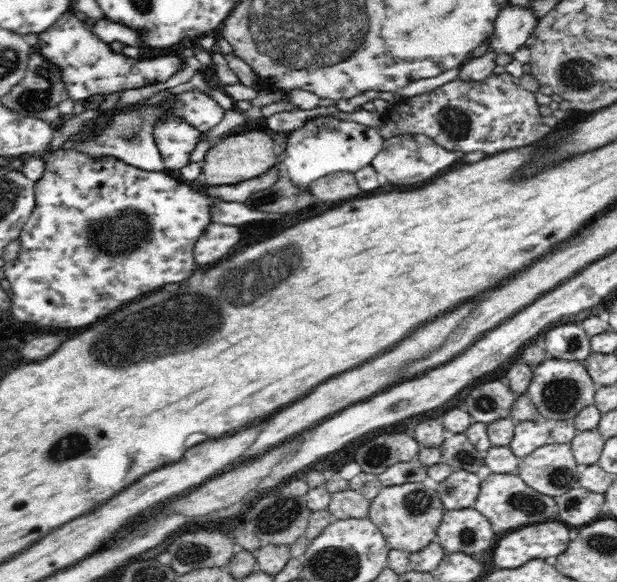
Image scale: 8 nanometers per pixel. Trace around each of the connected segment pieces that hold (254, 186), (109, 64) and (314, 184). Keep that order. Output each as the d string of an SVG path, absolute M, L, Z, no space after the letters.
M272 167L262 176L250 180L243 180L238 184L229 184L222 186L209 186L204 190L204 195L208 195L216 200L224 202L245 202L253 192L260 192L268 188L278 180L278 170Z
M64 13L52 27L38 35L36 50L52 64L57 64L68 98L86 102L90 97L119 93L134 88L166 82L182 66L182 57L160 55L132 58L123 52L114 52L108 43L92 34L91 26L76 18L76 13Z
M333 172L313 180L309 186L313 196L322 202L336 202L362 194L362 189L351 172Z

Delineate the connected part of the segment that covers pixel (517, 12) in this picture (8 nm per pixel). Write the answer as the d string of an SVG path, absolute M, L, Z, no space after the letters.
M509 2L494 20L490 48L497 53L514 53L525 47L526 41L534 36L539 18L535 16L530 2L528 6L516 6Z

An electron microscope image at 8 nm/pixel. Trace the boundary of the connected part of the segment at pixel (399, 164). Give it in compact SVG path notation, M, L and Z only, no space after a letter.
M398 135L385 139L382 150L372 159L371 165L382 174L390 184L418 184L428 178L440 176L446 168L456 164L456 154L438 146L426 135Z

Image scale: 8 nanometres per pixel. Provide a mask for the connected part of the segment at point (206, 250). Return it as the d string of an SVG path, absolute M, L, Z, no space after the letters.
M212 222L194 244L195 264L201 268L224 260L240 240L240 228Z

